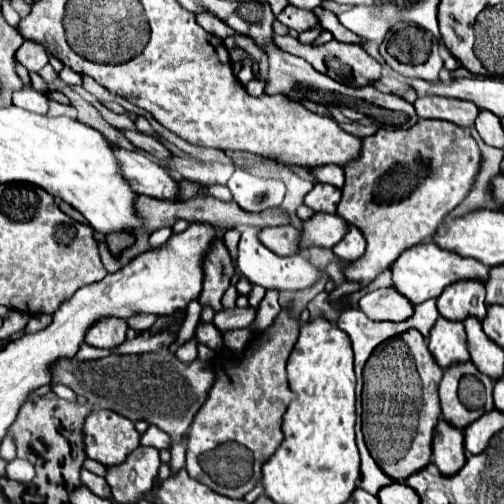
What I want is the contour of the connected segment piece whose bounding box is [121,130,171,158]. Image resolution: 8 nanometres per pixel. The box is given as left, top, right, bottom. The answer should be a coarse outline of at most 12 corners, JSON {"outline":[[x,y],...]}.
{"outline":[[121,130],[135,148],[157,156],[171,158],[159,140],[137,130]]}

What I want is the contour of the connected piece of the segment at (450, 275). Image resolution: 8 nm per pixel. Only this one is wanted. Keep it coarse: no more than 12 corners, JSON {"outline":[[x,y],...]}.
{"outline":[[435,242],[405,250],[393,282],[413,304],[459,280],[487,282],[489,268]]}

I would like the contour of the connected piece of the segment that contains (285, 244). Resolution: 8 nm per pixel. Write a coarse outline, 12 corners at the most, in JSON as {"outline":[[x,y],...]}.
{"outline":[[289,224],[261,230],[261,242],[279,256],[301,252]]}

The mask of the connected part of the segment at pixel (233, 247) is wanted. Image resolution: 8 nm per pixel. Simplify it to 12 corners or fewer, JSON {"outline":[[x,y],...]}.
{"outline":[[236,228],[224,234],[225,245],[237,266],[237,245],[241,233]]}

